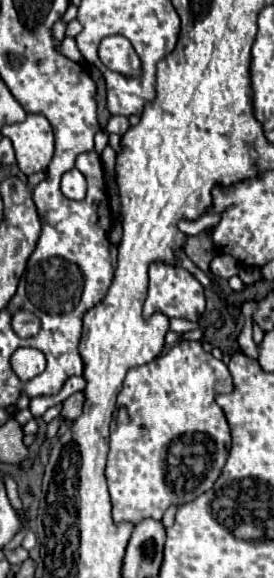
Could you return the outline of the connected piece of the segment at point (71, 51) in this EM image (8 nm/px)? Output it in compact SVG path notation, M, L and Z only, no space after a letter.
M71 37L63 39L63 41L57 45L57 51L61 51L61 55L65 55L67 59L73 59L75 63L85 63L85 61L83 61L83 55L81 55L79 49L77 49L75 39L71 39Z

